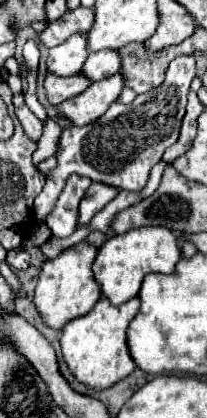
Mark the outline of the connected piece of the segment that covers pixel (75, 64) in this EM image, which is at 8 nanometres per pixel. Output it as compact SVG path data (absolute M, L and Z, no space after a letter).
M80 32L70 36L60 46L54 46L48 56L48 70L58 76L78 74L88 58L86 42L88 42L88 34Z

